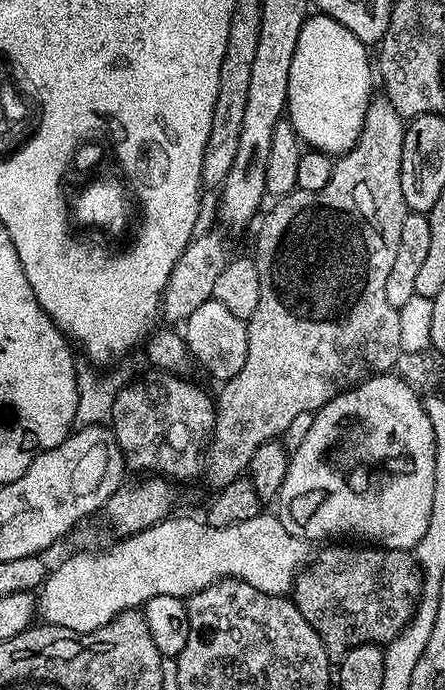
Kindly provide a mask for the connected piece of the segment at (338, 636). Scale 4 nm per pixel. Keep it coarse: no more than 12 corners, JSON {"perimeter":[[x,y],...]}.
{"perimeter":[[328,548],[294,603],[329,661],[387,645],[423,576],[403,549]]}

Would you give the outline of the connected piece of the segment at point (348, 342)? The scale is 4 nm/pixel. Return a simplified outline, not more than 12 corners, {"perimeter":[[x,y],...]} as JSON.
{"perimeter":[[373,99],[322,190],[259,221],[213,489],[393,371],[405,117]]}

